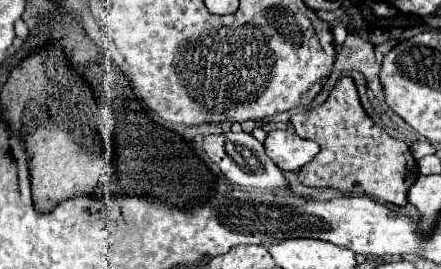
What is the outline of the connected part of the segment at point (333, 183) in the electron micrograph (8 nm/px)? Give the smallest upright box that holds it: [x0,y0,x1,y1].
[290,77,418,207]

